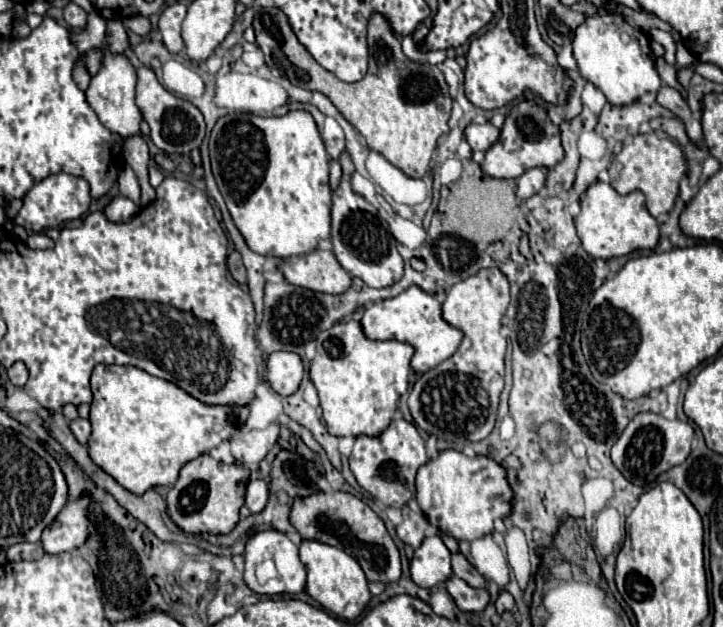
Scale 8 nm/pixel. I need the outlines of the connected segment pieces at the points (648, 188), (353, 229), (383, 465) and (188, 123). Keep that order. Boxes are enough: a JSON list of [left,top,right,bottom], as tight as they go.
[[609,133,687,217],[331,151,403,289],[349,421,427,507],[123,49,205,155]]

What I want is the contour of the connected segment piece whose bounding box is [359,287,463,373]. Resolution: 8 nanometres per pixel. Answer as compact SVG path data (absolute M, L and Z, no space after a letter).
M409 287L397 297L381 299L381 301L375 301L373 305L367 305L359 323L361 323L363 335L369 339L379 339L379 341L397 339L397 341L409 343L415 349L411 357L411 367L417 373L425 373L437 367L439 363L443 363L445 359L449 359L457 351L463 339L463 333L459 329L443 321L441 303L433 295L421 291L419 287Z

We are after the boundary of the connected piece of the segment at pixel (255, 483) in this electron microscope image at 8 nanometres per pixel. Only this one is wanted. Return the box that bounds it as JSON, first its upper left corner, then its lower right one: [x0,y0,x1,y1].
[241,479,269,517]

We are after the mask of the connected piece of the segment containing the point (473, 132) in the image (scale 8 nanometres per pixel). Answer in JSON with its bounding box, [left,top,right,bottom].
[465,121,499,151]

